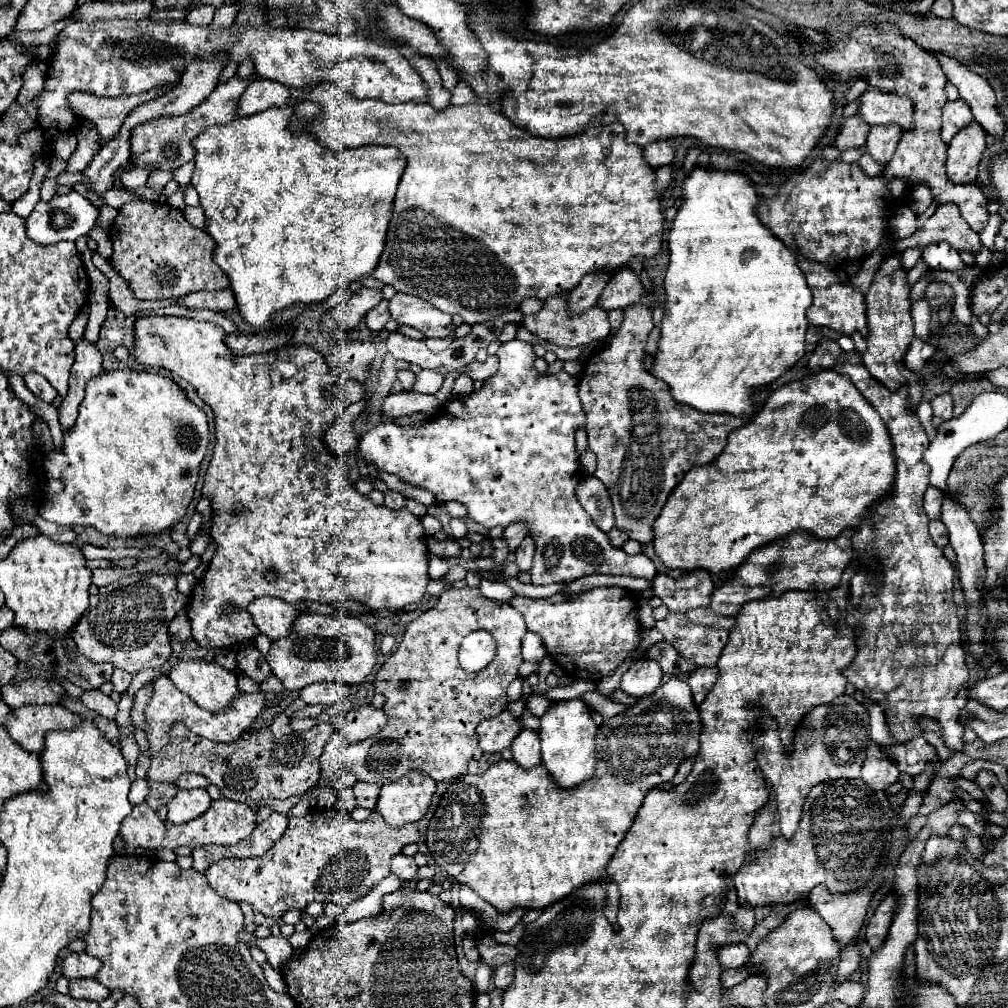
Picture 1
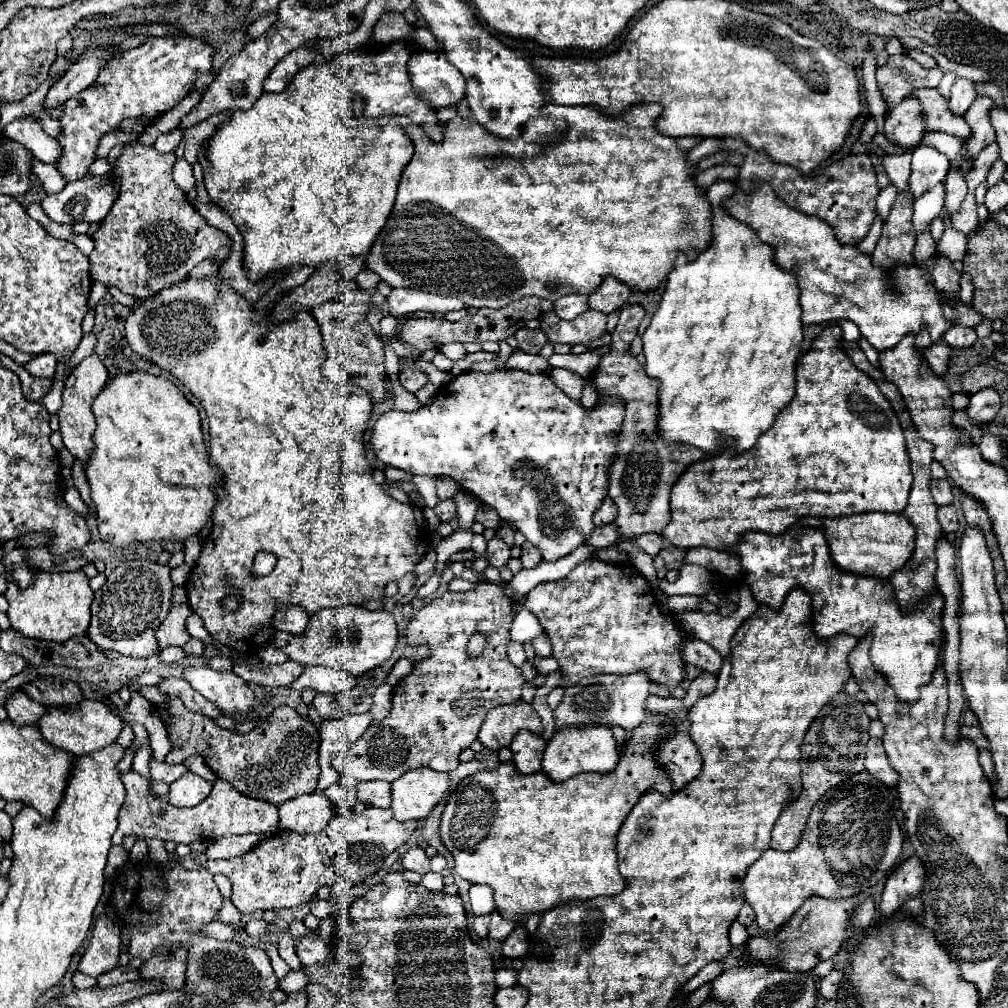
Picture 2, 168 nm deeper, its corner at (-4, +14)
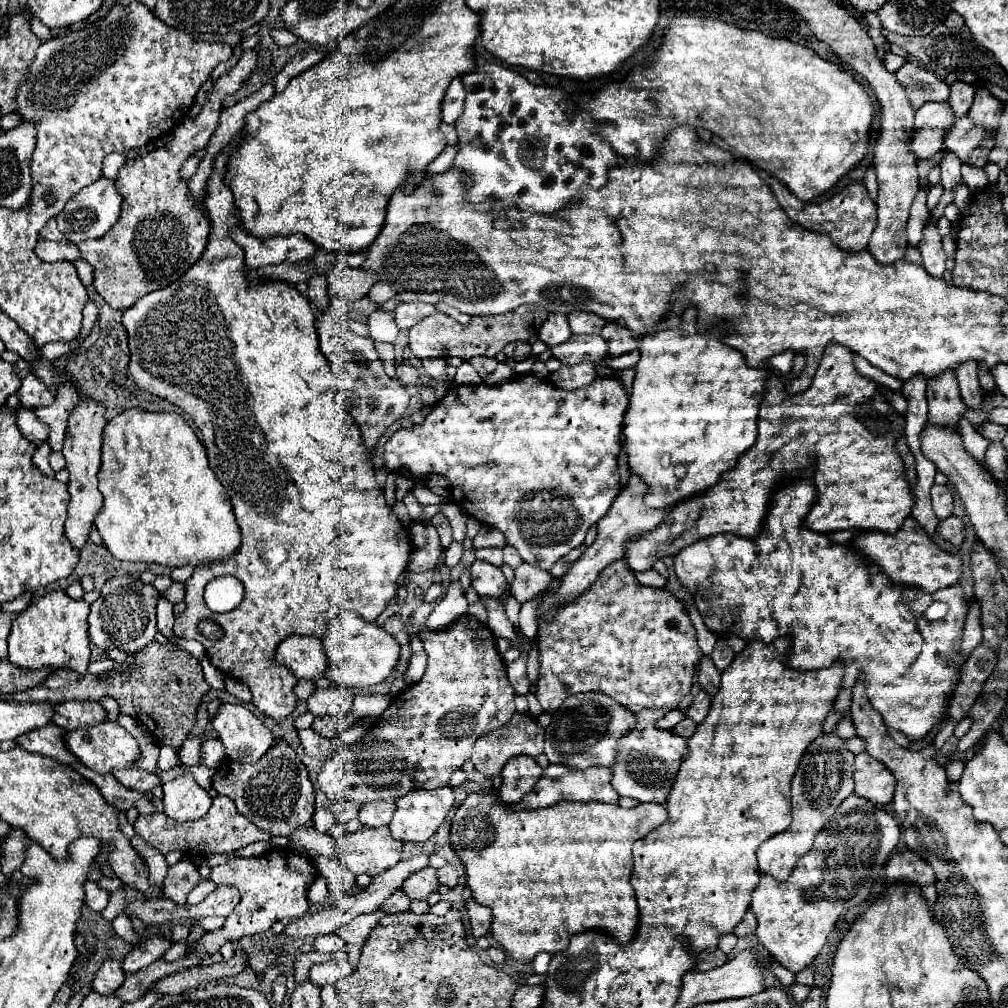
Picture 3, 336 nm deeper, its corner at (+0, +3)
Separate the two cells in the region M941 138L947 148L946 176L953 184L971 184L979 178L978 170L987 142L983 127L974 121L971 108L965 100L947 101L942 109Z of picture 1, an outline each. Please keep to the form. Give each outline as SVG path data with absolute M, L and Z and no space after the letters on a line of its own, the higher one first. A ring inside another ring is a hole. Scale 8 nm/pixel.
M955 100L954 102L947 101L942 109L942 127L941 138L945 145L951 143L951 139L963 128L974 121L971 108L965 100Z
M976 121L961 128L947 148L946 176L953 184L971 184L979 178L978 170L987 142L983 127Z

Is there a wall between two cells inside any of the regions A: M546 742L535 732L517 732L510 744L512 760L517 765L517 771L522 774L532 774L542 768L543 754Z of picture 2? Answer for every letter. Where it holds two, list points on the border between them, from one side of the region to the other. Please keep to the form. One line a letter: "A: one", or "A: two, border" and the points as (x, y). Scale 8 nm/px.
A: one

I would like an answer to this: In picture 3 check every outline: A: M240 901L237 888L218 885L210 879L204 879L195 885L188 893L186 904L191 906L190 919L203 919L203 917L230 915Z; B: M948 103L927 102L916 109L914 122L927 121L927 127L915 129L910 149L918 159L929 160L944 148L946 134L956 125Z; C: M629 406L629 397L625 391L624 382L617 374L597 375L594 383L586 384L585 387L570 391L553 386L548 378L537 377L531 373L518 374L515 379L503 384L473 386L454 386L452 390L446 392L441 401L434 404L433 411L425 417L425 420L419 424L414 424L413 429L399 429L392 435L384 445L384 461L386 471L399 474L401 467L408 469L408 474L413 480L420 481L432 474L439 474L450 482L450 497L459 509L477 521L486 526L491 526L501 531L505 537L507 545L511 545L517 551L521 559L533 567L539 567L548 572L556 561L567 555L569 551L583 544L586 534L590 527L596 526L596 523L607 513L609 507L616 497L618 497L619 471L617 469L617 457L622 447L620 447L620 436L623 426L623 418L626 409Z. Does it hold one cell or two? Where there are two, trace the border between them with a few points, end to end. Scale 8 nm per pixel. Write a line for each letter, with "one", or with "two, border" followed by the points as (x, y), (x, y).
A: two, border (216, 886), (203, 900), (191, 906)
B: one
C: one

